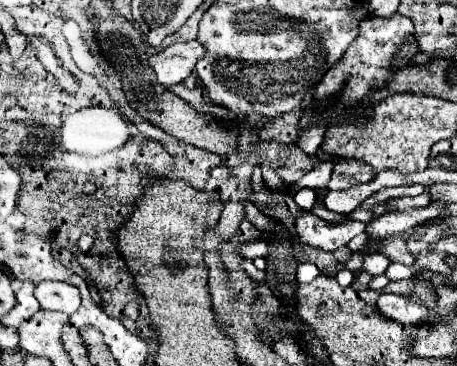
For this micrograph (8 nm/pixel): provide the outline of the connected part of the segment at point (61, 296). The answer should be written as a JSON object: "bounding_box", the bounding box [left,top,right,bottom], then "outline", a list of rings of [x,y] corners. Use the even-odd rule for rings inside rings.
{"bounding_box":[36,281,81,315],"outline":[[[42,281],[36,285],[37,294],[41,294],[41,307],[47,310],[63,311],[73,315],[79,309],[81,295],[79,289],[61,281]]]}

